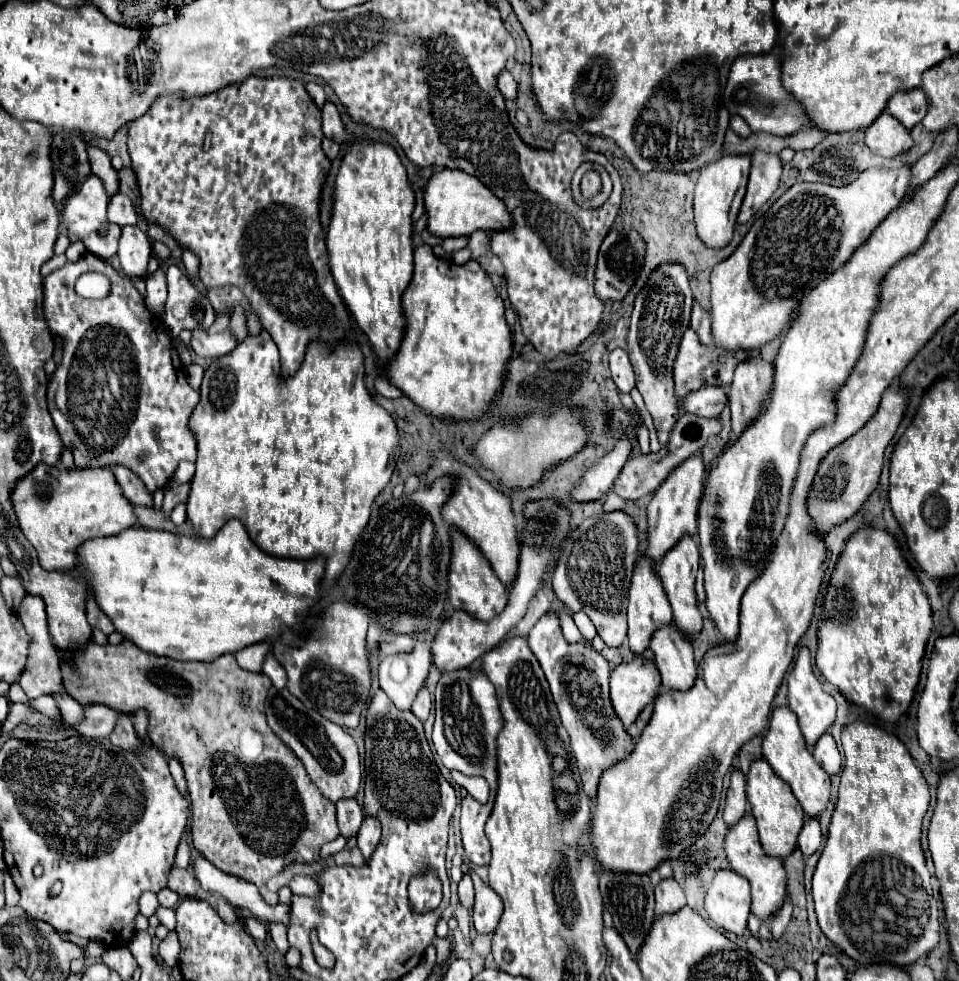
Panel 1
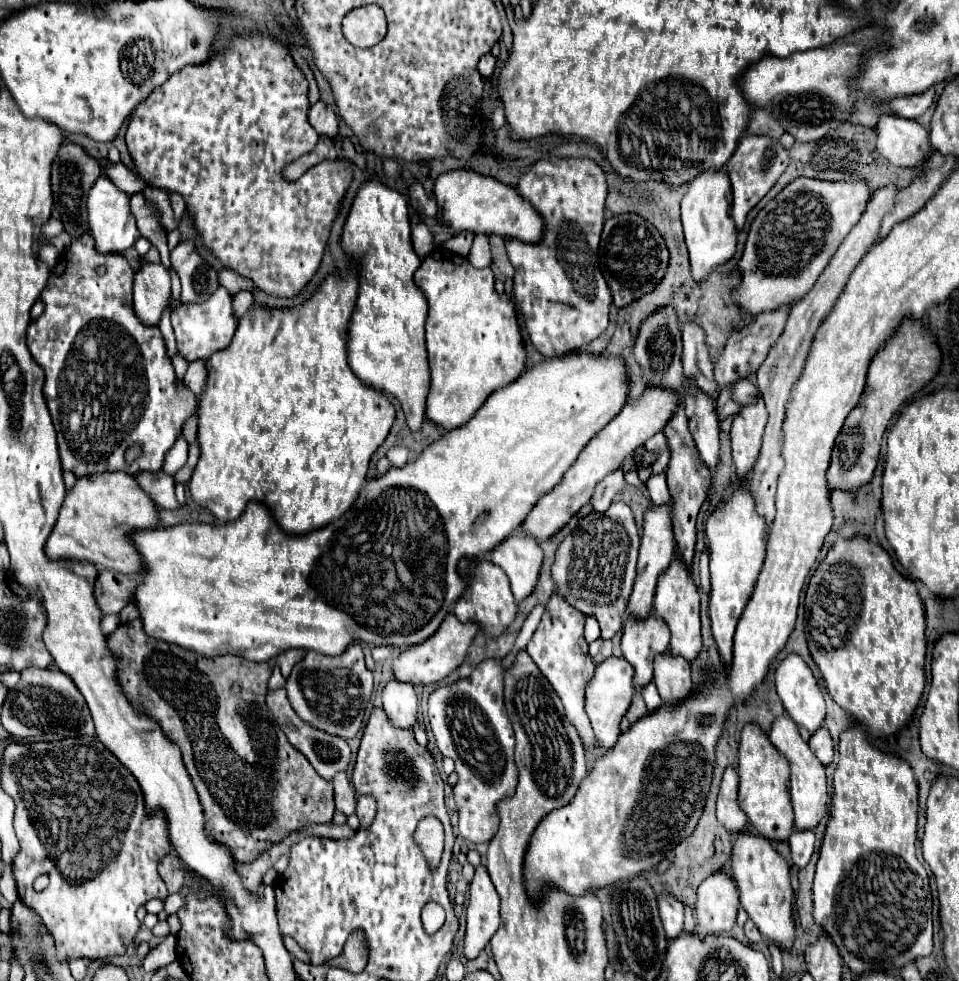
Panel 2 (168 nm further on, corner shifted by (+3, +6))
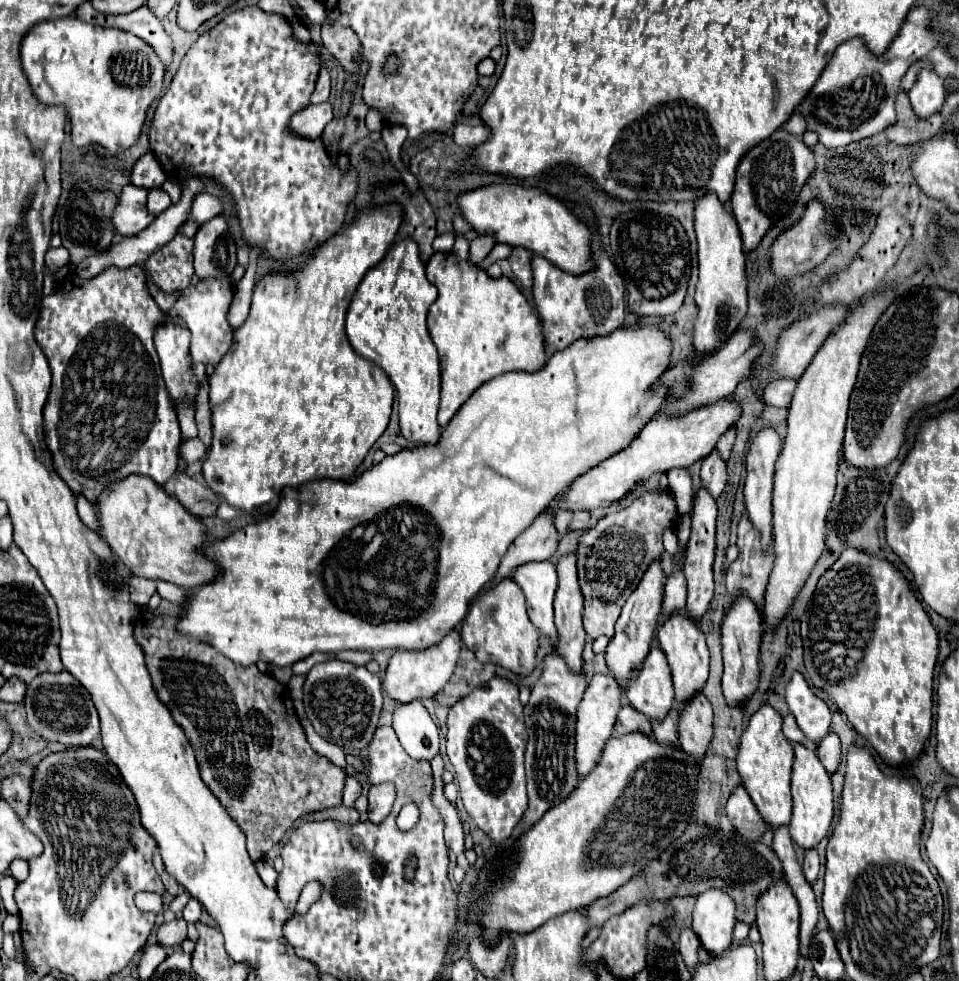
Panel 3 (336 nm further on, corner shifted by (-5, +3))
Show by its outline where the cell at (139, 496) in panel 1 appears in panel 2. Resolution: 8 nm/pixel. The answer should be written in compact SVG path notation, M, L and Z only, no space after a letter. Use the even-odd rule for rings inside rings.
M162 471L156 473L136 473L136 483L142 491L162 509L176 509L178 501L174 495L174 479Z

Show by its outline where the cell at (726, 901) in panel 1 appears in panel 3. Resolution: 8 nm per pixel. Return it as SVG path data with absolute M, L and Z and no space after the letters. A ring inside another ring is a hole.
M720 888L706 890L696 898L696 906L692 912L692 930L710 954L720 956L730 948L732 930L736 924L734 910L734 900Z

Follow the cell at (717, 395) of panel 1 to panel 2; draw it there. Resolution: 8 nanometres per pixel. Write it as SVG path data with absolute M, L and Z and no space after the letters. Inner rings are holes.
M748 379L736 381L736 383L730 385L730 397L734 401L738 401L740 405L746 405L748 401L754 401L756 393L758 393L758 387L752 381L748 381Z

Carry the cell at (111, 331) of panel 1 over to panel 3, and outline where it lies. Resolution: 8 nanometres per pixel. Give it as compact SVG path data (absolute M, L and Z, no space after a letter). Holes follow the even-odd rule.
M140 266L124 270L108 268L92 280L68 276L56 292L42 300L34 336L52 372L44 422L54 422L54 426L46 430L46 444L50 450L54 450L54 446L56 450L64 450L64 482L74 496L82 494L92 506L96 506L98 496L112 480L122 480L130 474L146 474L164 486L176 474L180 426L160 374L152 332L152 328L160 324L160 316L164 316L164 312L150 296L146 274Z

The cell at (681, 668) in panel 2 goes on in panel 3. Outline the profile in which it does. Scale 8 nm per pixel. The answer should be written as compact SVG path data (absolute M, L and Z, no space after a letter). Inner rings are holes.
M698 694L694 700L690 700L682 708L682 714L680 714L680 742L682 742L684 752L688 752L696 760L696 766L702 764L702 760L706 756L706 750L708 750L708 744L712 742L712 718L714 718L712 706L710 706L710 702L706 700L704 694Z

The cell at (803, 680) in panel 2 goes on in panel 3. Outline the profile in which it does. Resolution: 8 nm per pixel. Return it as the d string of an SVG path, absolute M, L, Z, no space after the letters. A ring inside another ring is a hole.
M796 672L786 686L786 702L796 718L798 728L808 740L820 742L828 734L830 710L826 702L814 694L812 686L808 686L800 672Z

